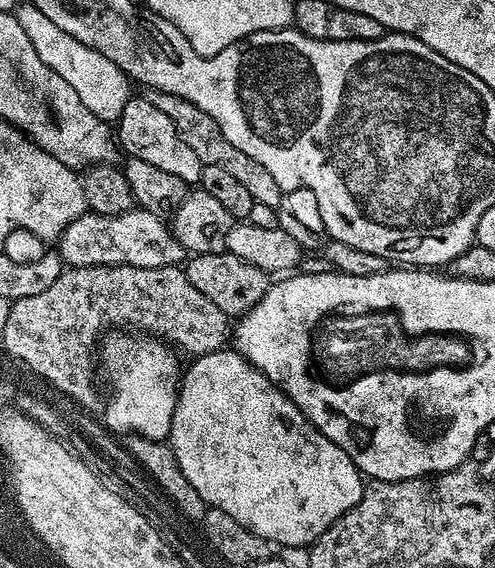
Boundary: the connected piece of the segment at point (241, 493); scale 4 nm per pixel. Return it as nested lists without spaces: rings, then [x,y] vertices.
[[[237,351],[227,352],[207,353],[204,357],[194,358],[188,369],[186,366],[179,382],[179,398],[175,401],[175,410],[171,420],[171,436],[169,438],[171,450],[177,455],[177,463],[181,463],[181,471],[185,471],[185,479],[189,479],[189,483],[193,483],[193,487],[197,487],[197,495],[201,495],[201,499],[210,508],[220,508],[221,511],[231,515],[233,519],[237,519],[238,523],[243,524],[245,528],[251,529],[257,536],[263,537],[276,546],[278,544],[288,545],[291,549],[299,549],[302,545],[310,547],[334,521],[341,519],[341,515],[345,515],[345,511],[349,511],[363,498],[364,474],[359,472],[353,459],[349,459],[349,455],[345,455],[345,451],[341,451],[341,447],[337,447],[337,443],[333,443],[328,437],[321,435],[321,431],[317,431],[317,427],[313,427],[313,423],[309,423],[309,419],[305,419],[302,411],[258,367],[249,364]]]

